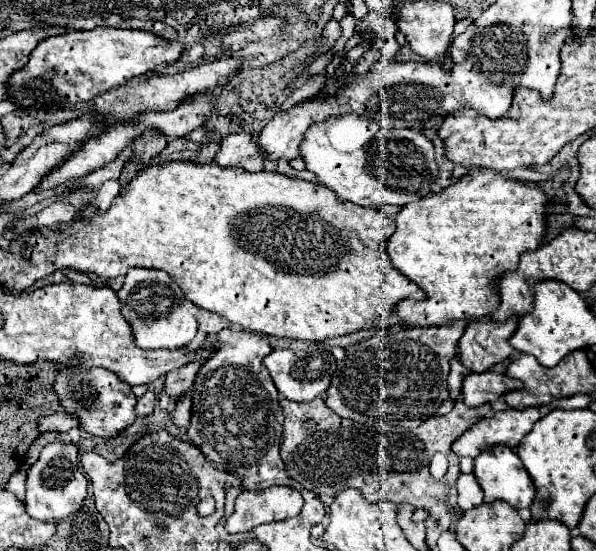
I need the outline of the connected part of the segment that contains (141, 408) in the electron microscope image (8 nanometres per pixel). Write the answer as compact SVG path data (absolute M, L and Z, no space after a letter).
M147 391L147 393L137 401L137 405L135 405L137 415L139 415L139 417L149 415L149 413L155 409L155 401L157 401L157 397L155 397L151 391Z

